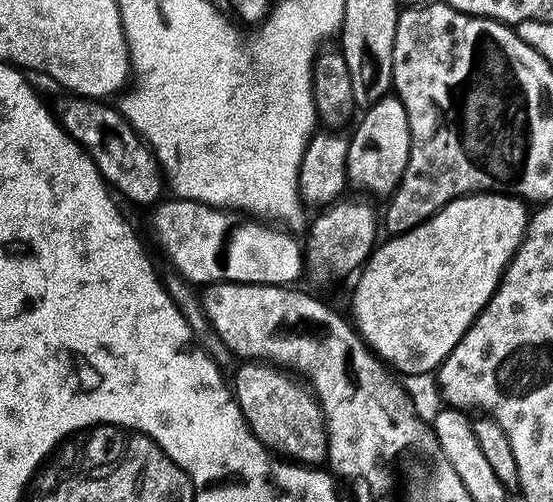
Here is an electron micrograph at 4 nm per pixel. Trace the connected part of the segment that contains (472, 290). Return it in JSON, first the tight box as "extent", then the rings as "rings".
{"extent":[351,194,529,378],"rings":[[[477,194],[475,196],[463,196],[462,199],[447,204],[437,216],[430,218],[425,224],[414,229],[414,231],[407,232],[405,236],[389,239],[389,244],[381,243],[359,273],[358,279],[355,281],[355,283],[357,282],[356,293],[352,296],[353,317],[351,316],[351,319],[354,321],[357,333],[363,337],[364,343],[375,352],[376,356],[385,365],[391,366],[396,372],[397,370],[405,372],[405,377],[411,378],[416,375],[435,373],[440,365],[444,363],[445,358],[460,345],[464,335],[472,329],[474,322],[484,313],[486,306],[494,298],[496,291],[500,289],[500,284],[504,281],[505,272],[507,272],[508,267],[512,264],[512,260],[518,254],[525,236],[528,235],[529,219],[529,205],[515,195]]]}

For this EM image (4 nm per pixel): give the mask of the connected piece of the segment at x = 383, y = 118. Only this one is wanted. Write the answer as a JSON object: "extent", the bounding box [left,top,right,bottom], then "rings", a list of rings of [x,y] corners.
{"extent":[348,94,412,197],"rings":[[[389,94],[363,113],[360,125],[356,128],[356,137],[348,144],[348,178],[369,197],[396,195],[400,180],[406,174],[412,153],[412,131],[406,106],[399,96]]]}

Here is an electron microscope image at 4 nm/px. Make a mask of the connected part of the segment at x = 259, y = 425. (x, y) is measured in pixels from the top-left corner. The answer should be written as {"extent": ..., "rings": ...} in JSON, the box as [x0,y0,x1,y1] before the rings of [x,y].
{"extent":[238,362,328,466],"rings":[[[248,362],[243,365],[240,372],[240,392],[238,388],[238,400],[242,405],[244,419],[247,420],[253,434],[259,438],[261,444],[273,453],[287,458],[301,466],[320,466],[328,459],[328,440],[325,436],[325,425],[322,423],[322,412],[317,401],[311,395],[309,397],[294,381],[291,375],[277,370],[272,366],[257,366]]]}

